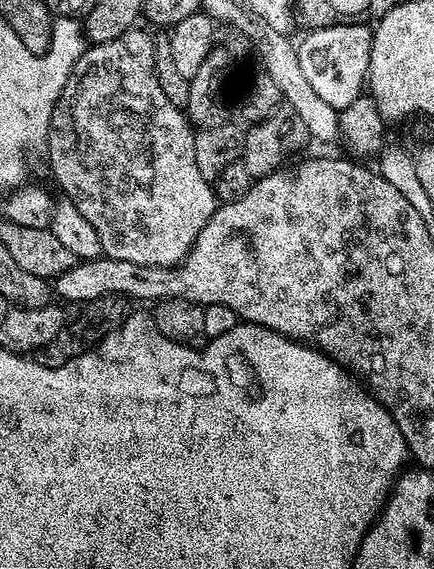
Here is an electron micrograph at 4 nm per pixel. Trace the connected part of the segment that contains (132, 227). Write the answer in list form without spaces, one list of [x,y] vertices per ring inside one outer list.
[[[136,26],[121,34],[121,38],[113,38],[113,42],[104,44],[91,44],[81,58],[73,66],[65,86],[55,103],[51,129],[47,132],[45,147],[47,156],[51,159],[51,172],[59,183],[59,188],[64,197],[75,204],[77,210],[85,216],[87,222],[93,226],[100,239],[102,255],[109,258],[121,258],[121,262],[137,262],[141,266],[165,266],[173,268],[180,264],[189,254],[189,250],[195,244],[197,234],[209,222],[217,207],[214,187],[203,177],[201,170],[197,170],[197,154],[195,153],[195,132],[193,125],[186,115],[177,106],[165,98],[161,90],[161,82],[157,82],[155,73],[155,41],[152,33],[142,32],[142,27]]]

